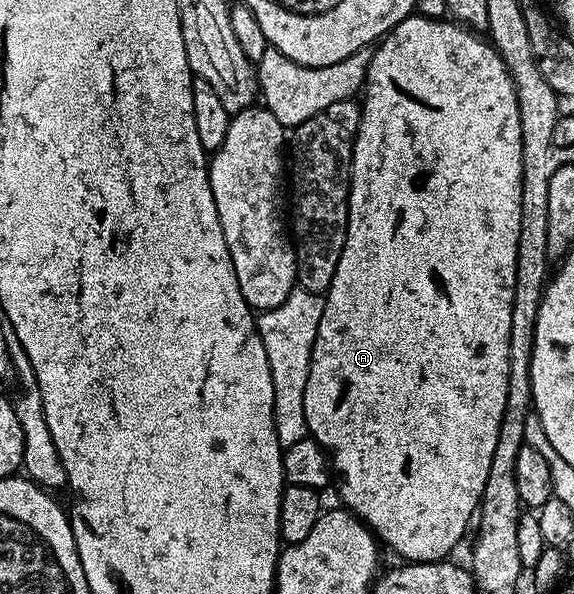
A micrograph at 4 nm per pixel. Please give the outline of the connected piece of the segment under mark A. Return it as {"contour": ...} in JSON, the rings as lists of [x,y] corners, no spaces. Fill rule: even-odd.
{"contour":[[[410,16],[410,17],[408,17],[408,18],[404,18],[404,19],[403,19],[403,20],[402,20],[402,21],[401,21],[401,23],[399,23],[399,24],[398,24],[398,25],[397,25],[397,26],[396,26],[396,28],[394,28],[394,29],[393,29],[393,30],[391,30],[391,31],[389,31],[389,33],[388,33],[388,34],[386,34],[386,35],[385,35],[385,37],[384,37],[384,38],[382,38],[382,39],[380,39],[380,42],[379,42],[379,45],[378,45],[378,46],[377,46],[377,47],[376,47],[376,49],[374,49],[374,50],[373,50],[373,51],[372,51],[372,54],[371,54],[371,57],[370,57],[370,59],[369,59],[369,67],[368,67],[368,68],[367,68],[367,76],[366,76],[366,77],[365,77],[365,84],[364,84],[364,87],[363,87],[363,94],[366,94],[366,98],[365,98],[365,102],[364,102],[364,101],[362,101],[362,102],[361,102],[361,103],[360,103],[360,108],[361,108],[361,119],[360,119],[360,120],[359,120],[359,128],[358,128],[358,129],[357,129],[357,135],[356,135],[356,136],[355,136],[355,140],[354,140],[354,141],[353,141],[353,175],[351,175],[351,177],[350,177],[350,178],[349,178],[349,223],[348,223],[348,224],[347,224],[347,240],[346,240],[346,241],[345,241],[345,247],[344,247],[344,248],[343,248],[343,256],[339,256],[339,264],[338,264],[338,265],[337,265],[337,267],[336,267],[336,268],[335,268],[335,280],[331,280],[331,284],[330,284],[330,285],[329,285],[329,289],[328,289],[328,291],[327,291],[327,293],[326,293],[326,294],[325,294],[325,295],[324,295],[324,299],[325,299],[325,307],[324,307],[324,308],[323,308],[323,320],[319,320],[319,332],[318,332],[318,333],[317,333],[317,335],[316,335],[316,336],[315,336],[315,344],[314,344],[314,345],[313,345],[313,351],[312,351],[312,352],[311,352],[311,368],[310,368],[310,369],[309,369],[309,375],[308,375],[308,376],[307,376],[307,392],[303,392],[303,412],[307,412],[307,428],[308,428],[308,429],[309,429],[309,433],[310,433],[310,435],[311,435],[311,437],[313,437],[313,438],[314,438],[314,439],[315,439],[315,441],[317,441],[317,443],[318,443],[318,444],[320,444],[320,446],[321,446],[321,447],[323,447],[323,449],[324,449],[324,450],[326,450],[326,451],[327,451],[327,452],[331,452],[331,466],[332,466],[332,469],[333,469],[333,470],[334,470],[334,471],[335,471],[335,478],[336,478],[336,482],[337,482],[337,478],[338,478],[338,482],[337,482],[337,490],[338,490],[338,492],[339,492],[339,493],[341,493],[341,502],[340,502],[340,505],[341,505],[341,506],[342,506],[342,507],[344,507],[344,509],[347,509],[347,510],[351,510],[351,511],[353,511],[353,513],[354,513],[354,514],[356,514],[356,515],[357,515],[357,517],[358,517],[358,518],[360,518],[360,519],[361,519],[361,521],[362,521],[362,522],[364,522],[364,523],[365,523],[365,525],[366,525],[366,526],[368,526],[368,527],[369,527],[369,529],[370,529],[370,530],[372,530],[372,531],[373,531],[373,533],[374,533],[374,535],[376,535],[376,537],[377,537],[377,538],[378,538],[378,539],[380,539],[380,541],[381,541],[381,542],[382,542],[382,543],[384,543],[384,545],[385,545],[385,542],[386,542],[386,544],[387,544],[387,545],[389,545],[389,546],[390,546],[390,548],[391,548],[391,549],[393,549],[393,550],[394,550],[394,552],[395,552],[395,553],[397,553],[397,554],[402,554],[402,556],[403,556],[403,557],[405,557],[405,558],[402,558],[402,559],[405,559],[405,560],[408,560],[408,561],[409,561],[409,562],[439,562],[439,561],[442,561],[442,560],[445,560],[445,559],[448,559],[448,558],[449,558],[449,557],[450,557],[450,555],[452,555],[452,554],[449,554],[449,553],[451,553],[451,552],[452,552],[452,550],[453,550],[453,549],[455,549],[455,548],[456,548],[456,546],[457,546],[457,545],[459,545],[459,544],[460,544],[460,542],[461,542],[461,537],[463,537],[463,536],[464,536],[464,534],[465,534],[465,529],[467,529],[467,528],[468,528],[468,526],[471,526],[471,523],[472,523],[472,522],[473,522],[473,521],[474,521],[474,518],[475,518],[475,515],[476,515],[476,514],[477,514],[477,513],[478,513],[478,510],[479,510],[479,507],[480,507],[480,504],[481,504],[481,497],[482,497],[482,496],[483,496],[483,488],[484,488],[484,487],[485,487],[485,485],[486,485],[486,484],[487,484],[487,476],[488,476],[488,475],[489,475],[489,473],[490,473],[490,472],[491,472],[491,460],[492,460],[492,459],[493,459],[493,457],[494,457],[494,456],[495,456],[495,444],[496,444],[496,443],[497,443],[497,441],[498,441],[498,440],[499,440],[499,428],[500,428],[500,427],[501,427],[501,421],[502,421],[502,420],[503,420],[503,412],[504,412],[504,411],[505,411],[505,409],[506,409],[506,408],[507,408],[507,384],[508,384],[508,383],[509,383],[509,341],[510,341],[510,340],[511,340],[511,312],[512,312],[512,311],[513,311],[513,301],[514,301],[514,300],[515,300],[515,260],[516,260],[516,259],[517,259],[517,249],[518,249],[518,248],[519,248],[519,216],[520,216],[520,215],[521,215],[521,177],[522,177],[522,176],[523,176],[523,148],[522,148],[522,147],[521,147],[521,125],[520,125],[520,124],[519,124],[519,100],[518,100],[518,99],[517,99],[517,93],[516,93],[516,92],[515,92],[515,84],[514,84],[514,83],[513,83],[513,81],[512,81],[512,80],[511,80],[511,76],[510,76],[510,75],[509,75],[509,73],[508,73],[508,72],[506,72],[506,71],[505,71],[505,65],[504,65],[504,64],[503,64],[503,60],[502,60],[502,59],[501,59],[501,57],[500,57],[500,56],[499,56],[499,52],[498,52],[498,51],[497,51],[497,50],[496,50],[496,48],[495,48],[495,47],[494,47],[494,46],[493,46],[493,43],[492,43],[492,42],[490,42],[490,41],[488,41],[488,40],[486,40],[486,39],[485,39],[485,38],[484,38],[484,37],[482,37],[482,35],[481,35],[481,34],[480,34],[480,33],[477,33],[477,32],[474,32],[474,31],[472,31],[472,30],[470,30],[470,29],[468,29],[468,28],[466,28],[466,27],[464,27],[464,26],[462,26],[462,25],[460,25],[460,24],[458,24],[458,23],[457,23],[457,22],[456,22],[456,21],[453,21],[453,20],[446,20],[446,19],[445,19],[445,18],[423,18],[423,17],[420,17],[420,16]]]}

